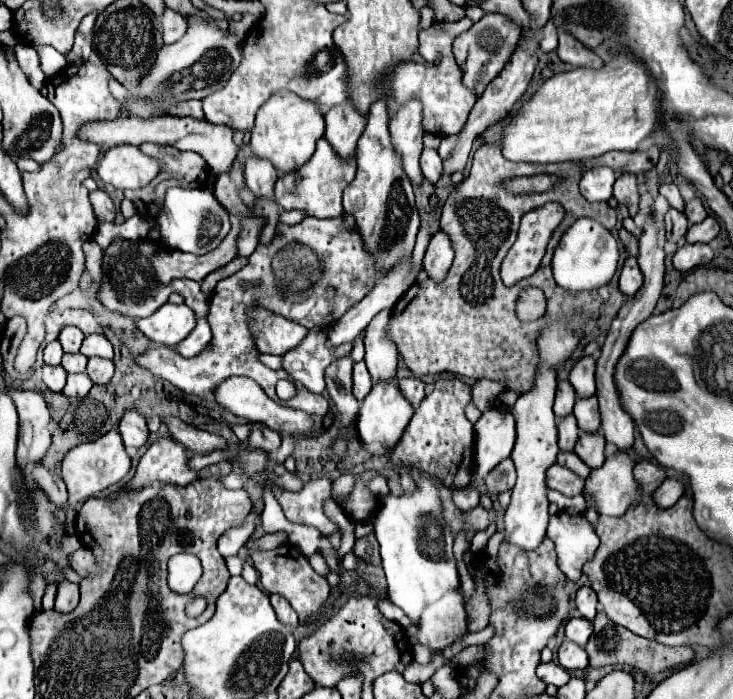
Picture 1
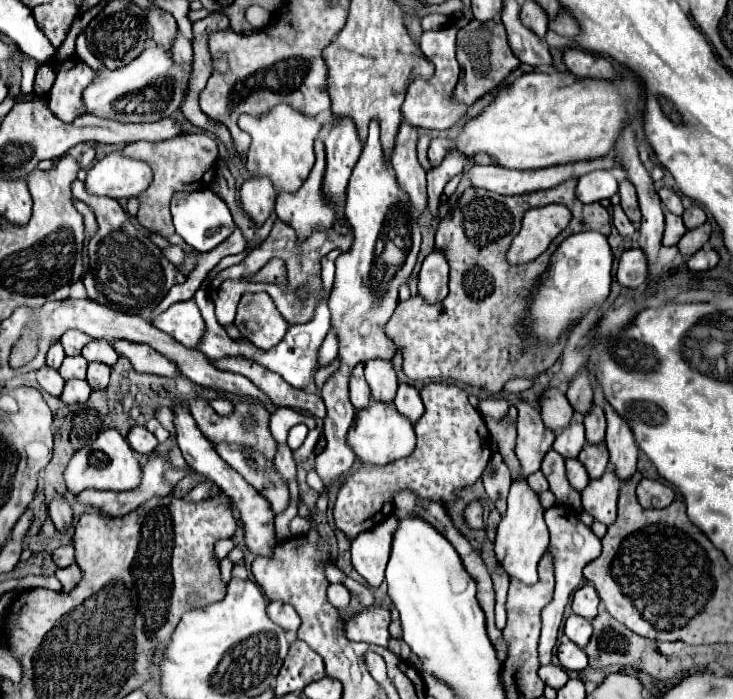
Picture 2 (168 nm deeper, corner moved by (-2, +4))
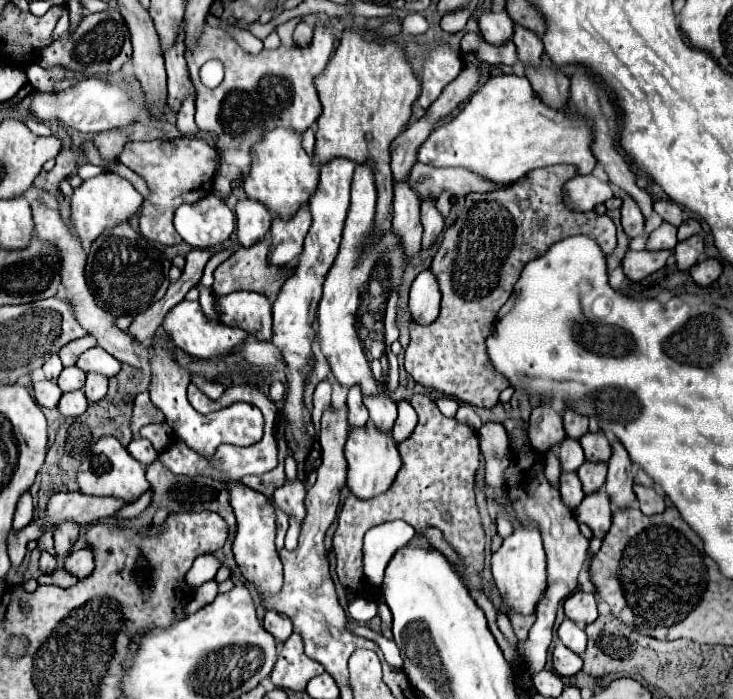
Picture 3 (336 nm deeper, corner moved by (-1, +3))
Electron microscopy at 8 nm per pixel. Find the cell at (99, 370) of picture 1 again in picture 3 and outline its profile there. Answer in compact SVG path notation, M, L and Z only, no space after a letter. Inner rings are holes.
M87 373L87 383L83 387L83 393L91 403L101 401L107 395L107 377L99 373Z

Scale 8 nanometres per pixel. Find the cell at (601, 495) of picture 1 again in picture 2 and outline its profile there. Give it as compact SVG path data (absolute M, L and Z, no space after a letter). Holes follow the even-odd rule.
M610 464L600 478L590 480L588 486L582 490L582 508L594 520L600 520L606 526L610 526L616 520L616 504L618 504L620 486L622 482Z

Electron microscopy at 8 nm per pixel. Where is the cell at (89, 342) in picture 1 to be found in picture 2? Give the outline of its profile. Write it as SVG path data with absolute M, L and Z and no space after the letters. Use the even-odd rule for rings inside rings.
M92 340L92 342L88 342L88 344L82 348L82 356L84 356L88 362L100 360L100 362L104 362L104 364L108 364L108 366L112 366L112 364L116 362L116 358L118 358L116 350L114 350L112 344L106 342L106 340Z

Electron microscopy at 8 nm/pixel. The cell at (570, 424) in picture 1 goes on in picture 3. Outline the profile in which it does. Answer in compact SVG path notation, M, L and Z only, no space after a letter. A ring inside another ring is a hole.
M567 437L559 447L561 447L561 453L559 453L561 471L571 473L571 471L577 471L585 463L585 455L583 455L583 449L581 449L579 441Z

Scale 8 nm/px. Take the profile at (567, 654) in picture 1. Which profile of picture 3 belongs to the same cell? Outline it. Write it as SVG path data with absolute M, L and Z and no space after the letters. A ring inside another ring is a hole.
M561 643L555 645L551 659L553 659L555 671L557 671L561 677L571 677L571 675L579 673L581 667L583 667L581 657L579 657L577 653L573 653L571 649L567 649L565 645L561 645Z

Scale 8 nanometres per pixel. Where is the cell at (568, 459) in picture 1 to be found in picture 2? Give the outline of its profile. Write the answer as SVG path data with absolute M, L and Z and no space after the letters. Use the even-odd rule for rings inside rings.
M568 458L568 460L566 460L566 472L568 472L570 484L572 484L578 492L582 492L582 490L586 488L588 480L590 480L584 464L580 464L580 460L576 460L576 458Z

